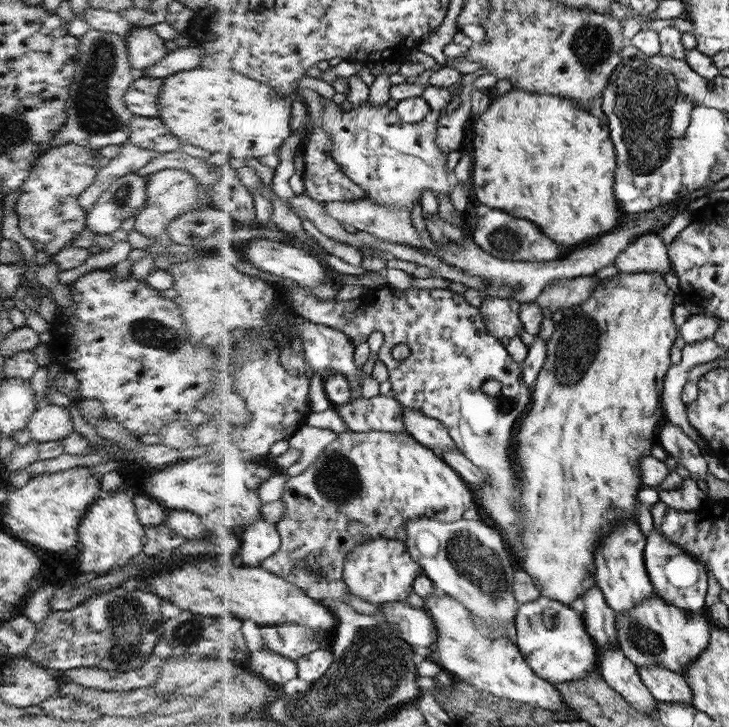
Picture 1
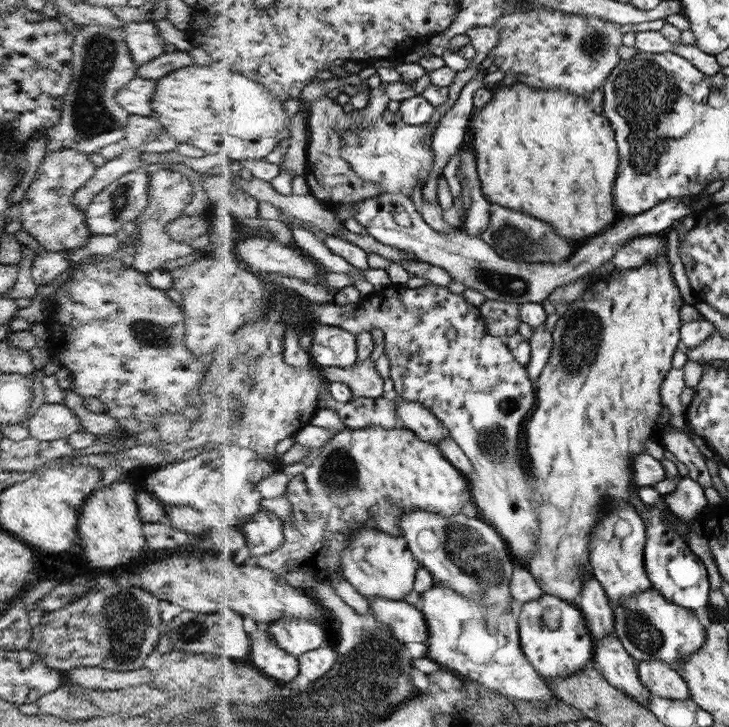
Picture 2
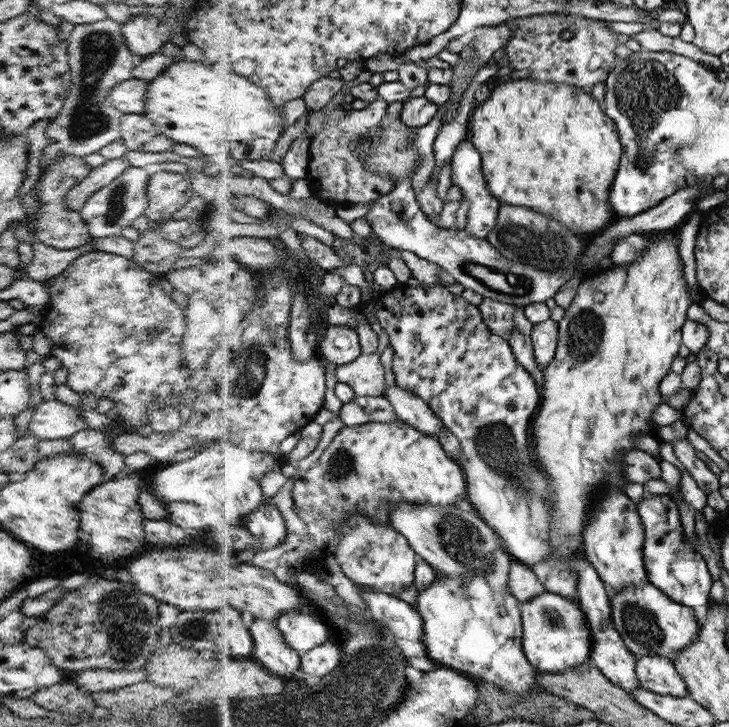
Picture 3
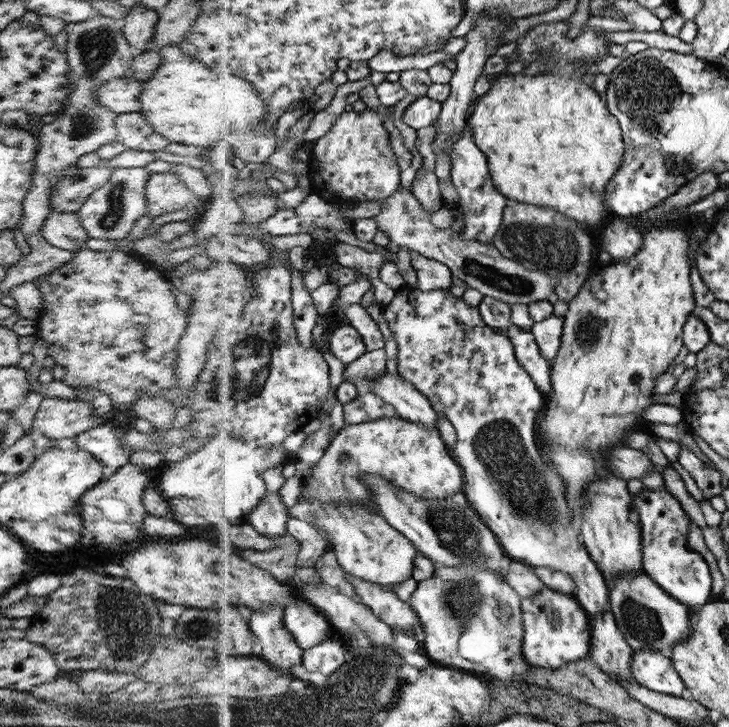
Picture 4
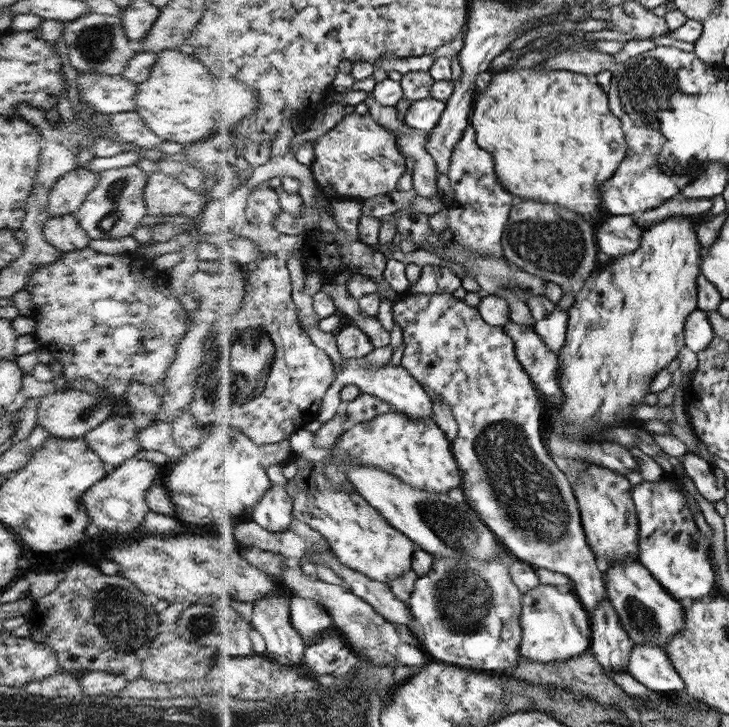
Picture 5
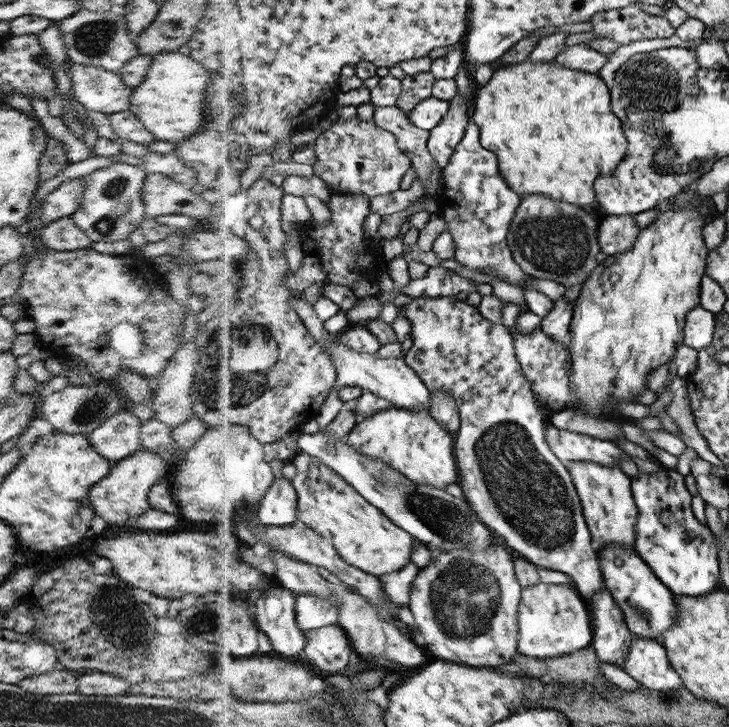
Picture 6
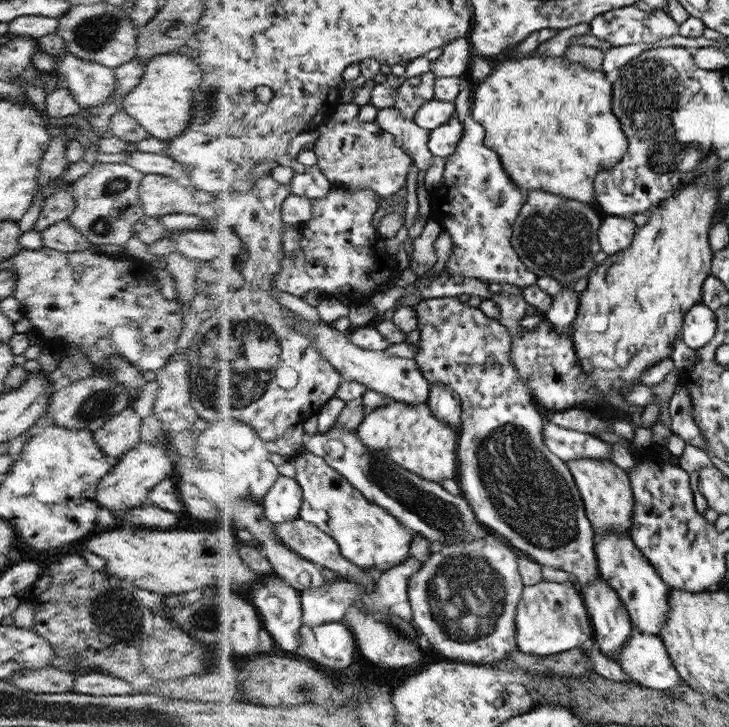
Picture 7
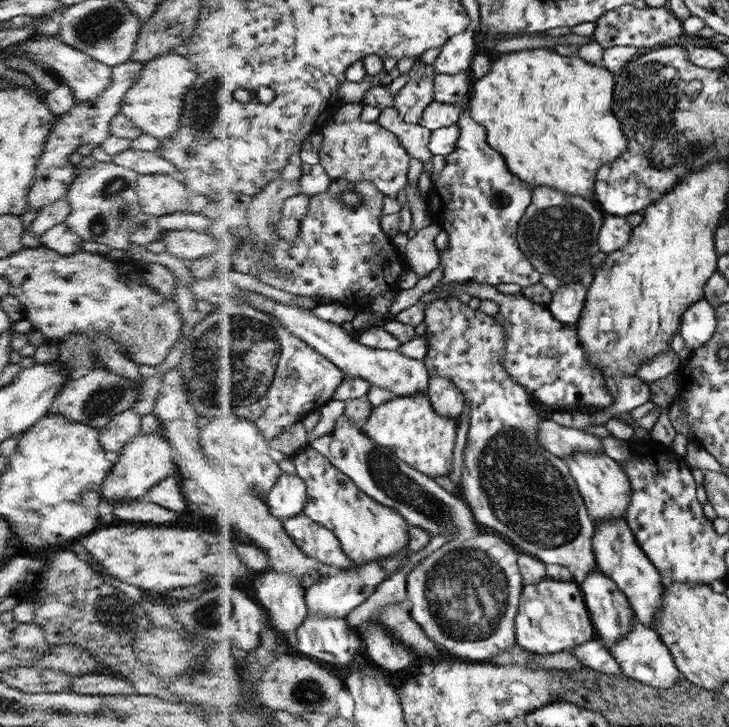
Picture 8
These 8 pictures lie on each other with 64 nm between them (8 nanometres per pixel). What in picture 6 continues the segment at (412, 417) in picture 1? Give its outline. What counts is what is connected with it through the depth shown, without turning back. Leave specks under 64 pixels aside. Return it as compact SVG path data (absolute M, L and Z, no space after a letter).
M342 333L333 334L338 338L334 346L324 346L326 352L332 356L332 360L339 370L339 379L335 384L334 390L325 400L319 424L322 431L325 431L338 416L345 405L345 400L341 397L341 390L345 386L361 386L367 391L372 391L378 396L384 396L390 399L395 406L407 408L408 410L431 410L433 392L427 387L427 384L420 378L420 375L408 365L406 357L404 358L382 358L376 353L362 353L354 351L352 347L342 344Z

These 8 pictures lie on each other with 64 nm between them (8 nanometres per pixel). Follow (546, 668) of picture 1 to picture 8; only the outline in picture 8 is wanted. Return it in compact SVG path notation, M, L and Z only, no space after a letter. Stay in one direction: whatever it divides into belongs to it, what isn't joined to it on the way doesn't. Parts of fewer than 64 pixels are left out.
M576 576L564 582L545 577L538 584L524 585L515 625L517 643L532 654L536 652L536 655L570 650L598 638L581 580Z

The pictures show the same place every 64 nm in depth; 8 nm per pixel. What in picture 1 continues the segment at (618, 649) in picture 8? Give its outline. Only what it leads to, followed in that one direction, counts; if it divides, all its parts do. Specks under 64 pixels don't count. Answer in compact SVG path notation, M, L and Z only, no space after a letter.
M654 664L640 668L639 677L658 701L694 703L690 684L682 673Z

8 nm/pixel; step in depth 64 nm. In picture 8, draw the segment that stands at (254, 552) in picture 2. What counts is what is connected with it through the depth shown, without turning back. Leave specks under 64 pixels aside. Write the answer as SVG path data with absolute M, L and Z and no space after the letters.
M284 474L278 484L269 492L266 501L272 512L283 520L304 513L309 494L307 482L299 475Z

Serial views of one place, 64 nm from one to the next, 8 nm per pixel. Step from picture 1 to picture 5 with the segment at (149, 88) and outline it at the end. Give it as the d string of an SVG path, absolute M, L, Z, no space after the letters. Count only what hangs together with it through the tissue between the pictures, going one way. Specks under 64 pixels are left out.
M87 72L79 75L78 88L82 102L86 102L98 113L111 115L135 110L134 97L139 89L135 82L130 82L122 74Z

